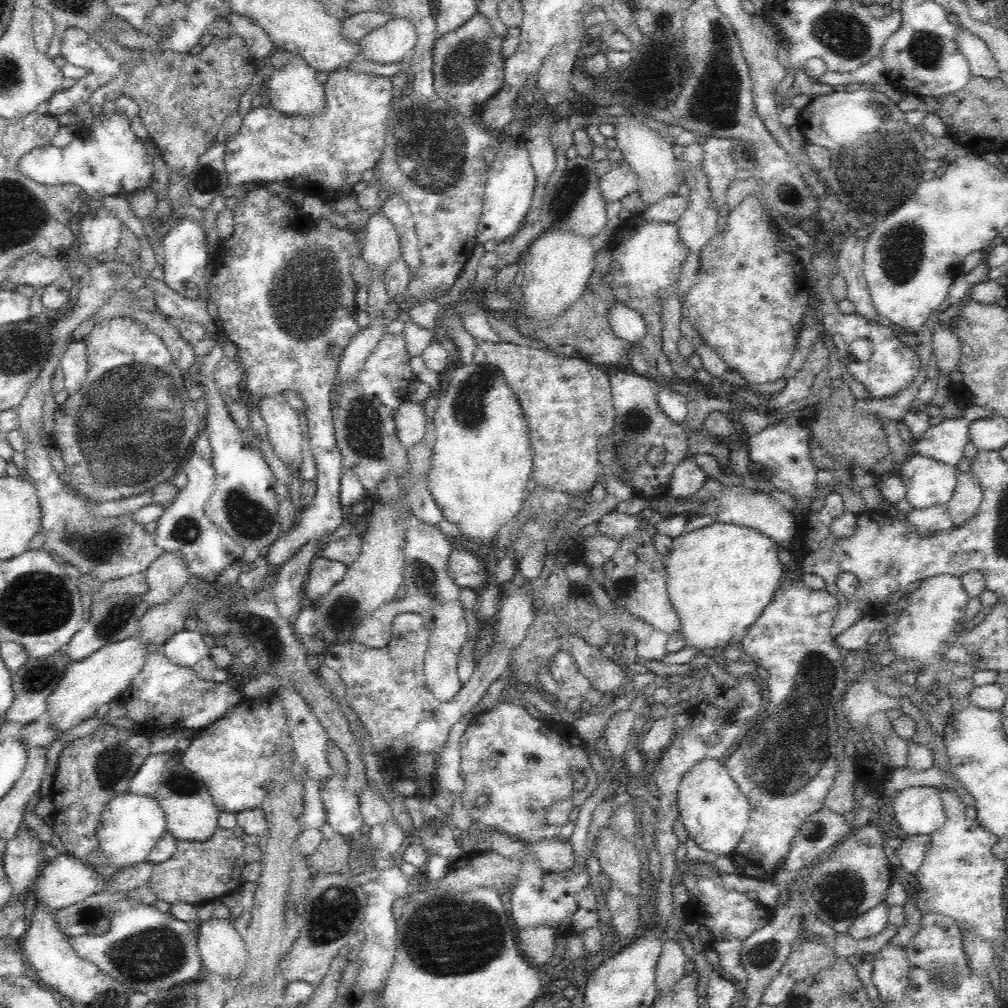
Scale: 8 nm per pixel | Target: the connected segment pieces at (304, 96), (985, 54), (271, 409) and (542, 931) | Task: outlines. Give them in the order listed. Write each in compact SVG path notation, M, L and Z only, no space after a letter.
M294 54L292 60L276 68L266 81L269 102L276 111L286 116L318 117L327 108L323 84L316 79L317 71L308 66L300 55Z
M958 26L957 47L969 62L971 75L982 76L986 79L999 77L1000 69L987 44L968 29Z
M282 393L264 395L258 405L272 449L288 466L298 468L303 459L302 442L306 440L299 429L300 414Z
M528 926L518 934L520 952L530 964L546 964L554 956L557 936L558 932L549 926Z

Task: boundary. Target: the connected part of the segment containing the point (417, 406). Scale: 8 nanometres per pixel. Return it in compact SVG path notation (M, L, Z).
M409 400L400 404L396 416L397 437L406 447L411 447L423 438L428 424L428 416L424 410L424 403L412 403Z

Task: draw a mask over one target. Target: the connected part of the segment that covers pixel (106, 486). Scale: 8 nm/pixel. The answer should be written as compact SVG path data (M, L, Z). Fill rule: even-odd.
M114 317L111 319L100 319L92 327L92 332L83 340L86 345L86 356L88 361L88 372L82 388L70 393L63 404L59 406L51 406L50 412L55 414L52 447L59 449L61 458L65 462L65 480L68 488L79 494L82 498L86 498L92 505L103 502L122 500L122 498L130 498L130 496L138 496L152 490L158 484L166 480L171 480L175 474L174 470L180 466L180 460L184 458L184 454L188 452L186 448L190 448L190 442L195 440L198 431L204 427L206 422L205 416L196 412L195 402L188 397L188 392L184 387L183 373L174 364L171 352L163 343L163 340L156 336L156 333L148 330L144 323L140 323L134 317Z

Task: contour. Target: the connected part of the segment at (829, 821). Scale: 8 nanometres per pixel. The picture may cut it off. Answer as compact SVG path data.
M828 807L814 812L798 829L781 868L799 872L814 865L848 829L844 817L834 814Z

